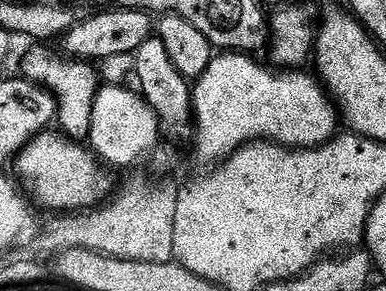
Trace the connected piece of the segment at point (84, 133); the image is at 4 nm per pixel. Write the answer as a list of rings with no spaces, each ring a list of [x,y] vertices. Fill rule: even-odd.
[[[42,43],[35,44],[22,57],[21,76],[27,81],[54,94],[54,102],[58,105],[56,125],[65,136],[72,141],[85,142],[90,136],[90,120],[94,97],[100,88],[99,70],[93,64],[67,59],[57,52],[49,53],[47,46]],[[58,56],[58,57],[57,57]],[[59,125],[59,126],[58,126]]]

